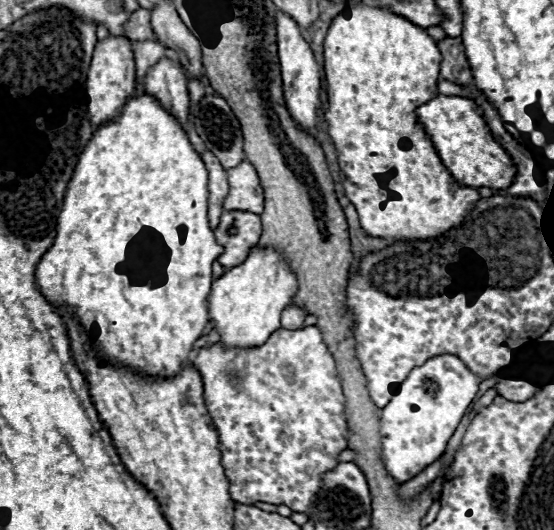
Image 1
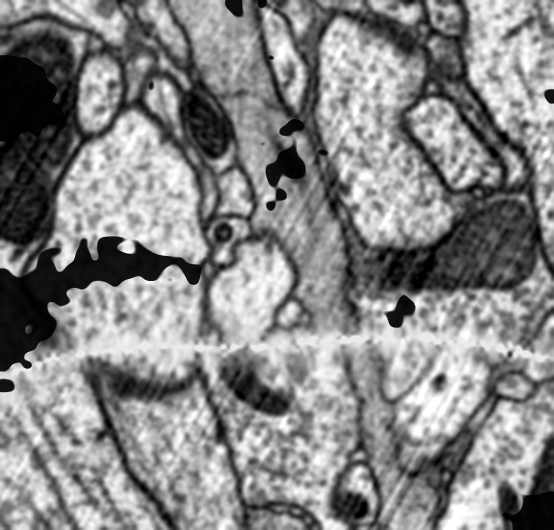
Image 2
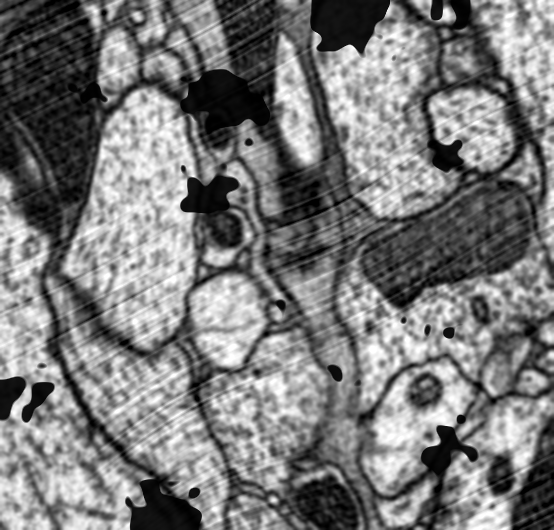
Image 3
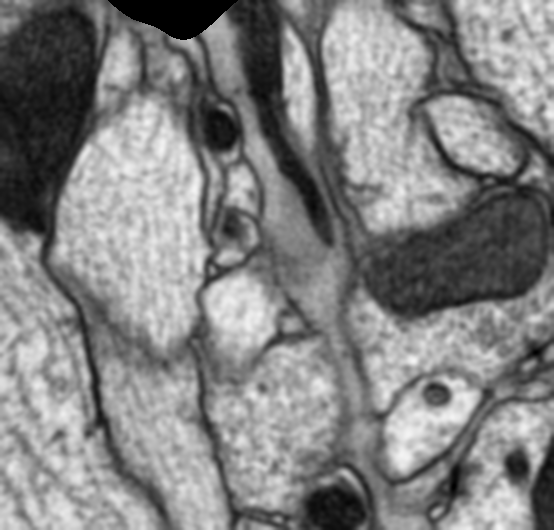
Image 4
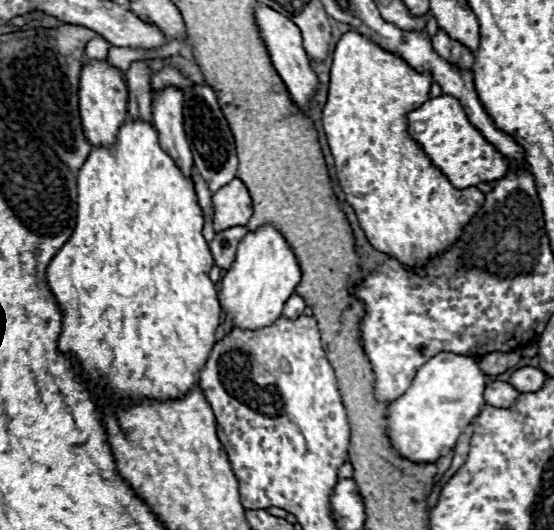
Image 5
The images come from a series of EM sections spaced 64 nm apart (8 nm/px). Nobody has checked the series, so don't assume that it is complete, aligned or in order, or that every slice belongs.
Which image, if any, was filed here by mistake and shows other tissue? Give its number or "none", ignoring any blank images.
none

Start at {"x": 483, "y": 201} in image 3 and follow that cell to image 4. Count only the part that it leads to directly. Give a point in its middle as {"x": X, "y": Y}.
{"x": 472, "y": 304}

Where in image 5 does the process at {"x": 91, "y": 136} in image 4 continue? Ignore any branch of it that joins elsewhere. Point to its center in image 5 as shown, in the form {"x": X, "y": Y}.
{"x": 138, "y": 292}

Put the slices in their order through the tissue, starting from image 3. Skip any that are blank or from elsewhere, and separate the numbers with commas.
3, 4, 1, 2, 5

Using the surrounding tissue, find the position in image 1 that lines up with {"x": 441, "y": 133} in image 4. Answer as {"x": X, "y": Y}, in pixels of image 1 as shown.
{"x": 442, "y": 138}

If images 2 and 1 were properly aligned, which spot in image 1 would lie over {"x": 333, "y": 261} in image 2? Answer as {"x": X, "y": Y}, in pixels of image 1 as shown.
{"x": 341, "y": 261}

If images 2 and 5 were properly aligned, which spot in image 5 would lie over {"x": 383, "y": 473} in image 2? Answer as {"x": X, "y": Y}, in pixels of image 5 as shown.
{"x": 368, "y": 487}

